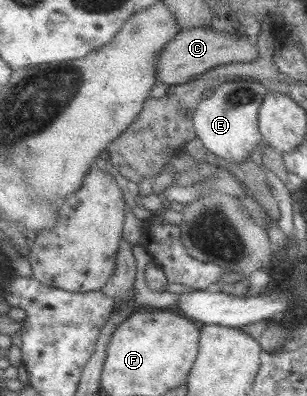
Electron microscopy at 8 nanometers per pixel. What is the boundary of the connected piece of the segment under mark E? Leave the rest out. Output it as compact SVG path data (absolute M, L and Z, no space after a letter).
M235 78L227 83L221 84L211 96L199 102L192 116L192 123L195 136L201 140L207 152L231 164L242 164L248 160L252 150L263 142L258 131L257 113L265 95L268 95L268 93L267 88L263 87L255 79Z

